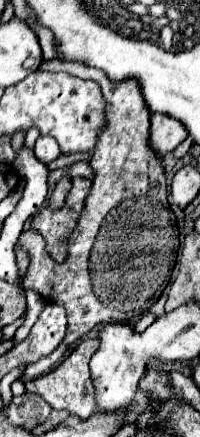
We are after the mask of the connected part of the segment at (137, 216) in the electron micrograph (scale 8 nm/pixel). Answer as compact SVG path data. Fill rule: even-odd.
M60 59L42 60L38 69L66 72L74 77L96 81L106 99L106 125L100 131L98 141L92 149L92 159L90 159L90 167L94 171L92 189L90 189L90 195L86 197L86 205L80 215L80 221L76 229L70 233L66 259L62 263L54 261L52 255L46 251L44 237L38 231L24 231L18 239L20 247L30 251L30 257L32 257L26 279L24 279L24 287L36 289L46 301L64 305L68 313L68 331L66 331L64 341L58 345L56 351L28 365L24 377L46 375L64 357L70 345L80 341L80 337L86 337L96 325L130 323L132 319L142 315L148 307L152 307L152 303L158 301L158 297L162 295L162 291L166 289L170 281L172 267L176 263L176 255L180 247L176 217L168 205L168 183L166 183L166 175L162 167L162 157L150 145L150 111L148 111L148 105L144 103L138 81L124 79L120 83L112 83L106 77L106 73L100 69L92 69L92 67L88 69L82 63L66 62Z

